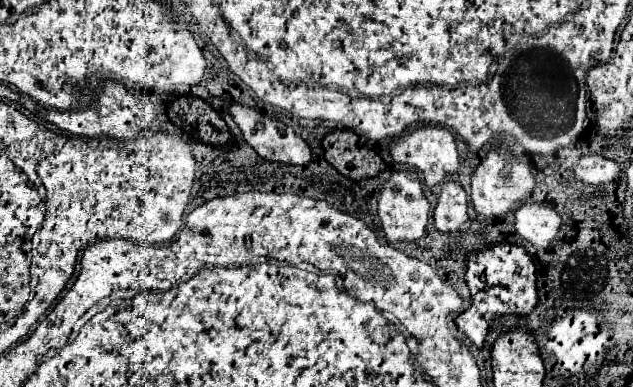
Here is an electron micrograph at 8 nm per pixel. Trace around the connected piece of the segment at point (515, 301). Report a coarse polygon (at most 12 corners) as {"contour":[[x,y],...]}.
{"contour":[[499,243],[471,255],[471,307],[455,319],[483,349],[491,323],[539,301],[535,263]]}

